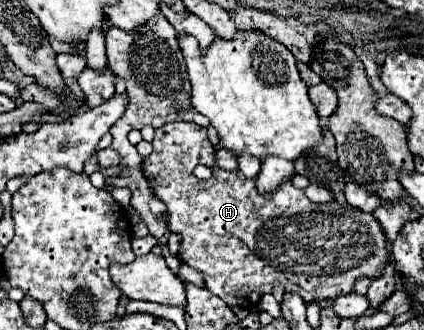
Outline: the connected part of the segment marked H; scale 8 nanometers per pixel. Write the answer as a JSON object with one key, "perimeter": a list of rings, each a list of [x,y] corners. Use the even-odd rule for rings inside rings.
{"perimeter":[[[170,122],[160,126],[152,144],[152,154],[142,160],[142,172],[152,192],[168,206],[164,216],[168,230],[182,238],[178,258],[202,272],[204,286],[230,308],[256,306],[274,286],[282,286],[288,294],[302,296],[306,304],[326,298],[336,300],[348,294],[360,276],[374,278],[390,258],[388,240],[382,236],[382,228],[372,214],[364,214],[352,206],[342,208],[336,202],[314,204],[304,196],[304,190],[294,188],[290,180],[282,182],[272,196],[260,196],[254,180],[246,180],[238,170],[226,172],[214,164],[216,150],[208,140],[206,128],[194,122]],[[198,164],[212,168],[214,174],[208,180],[198,180],[192,174]]]}

